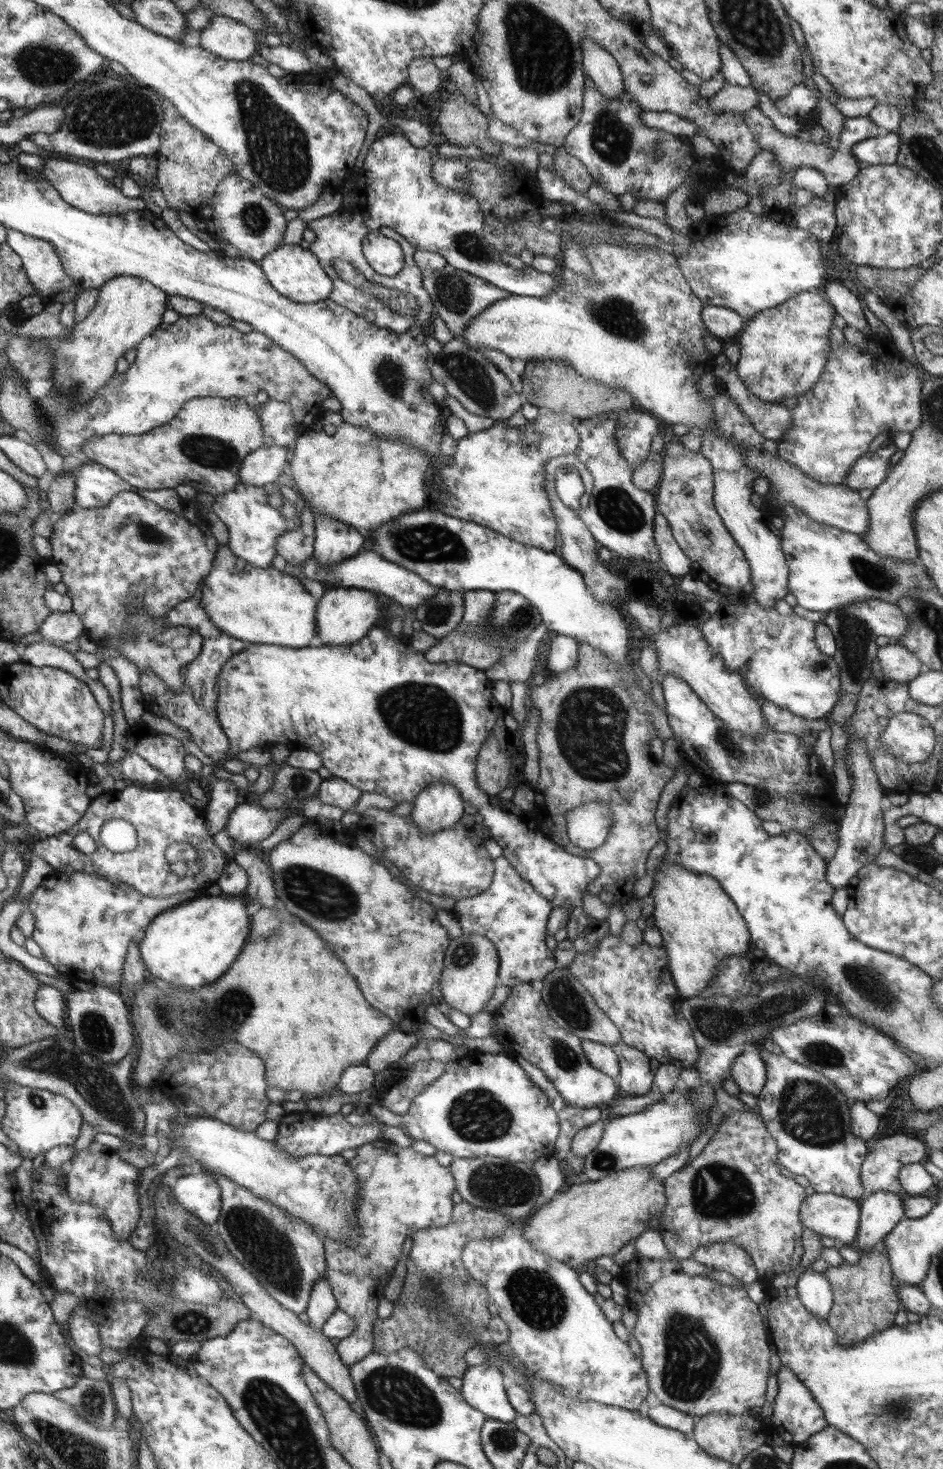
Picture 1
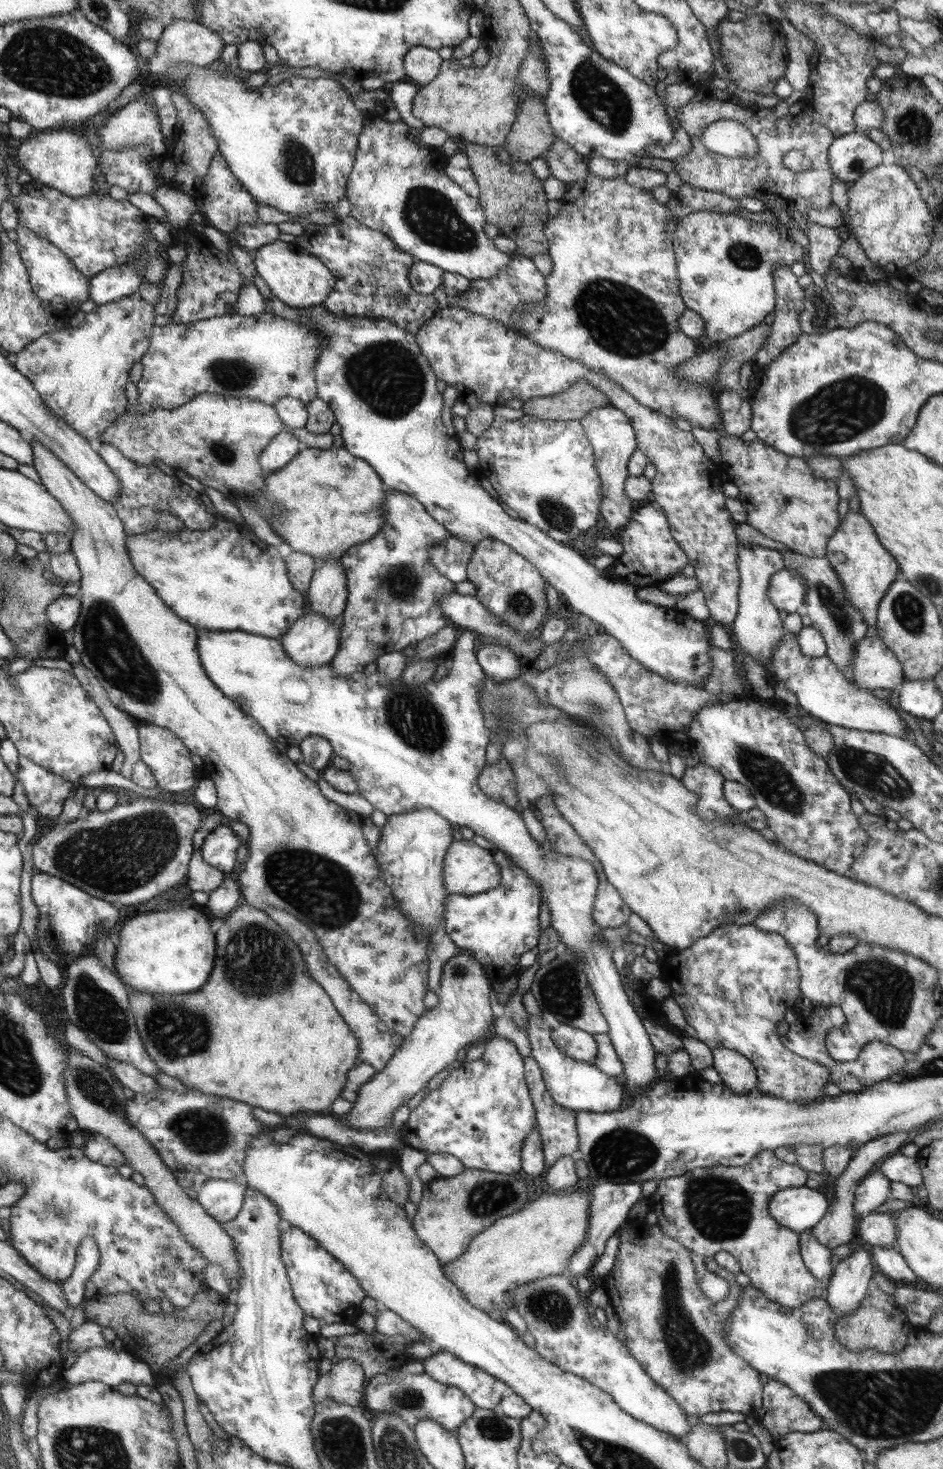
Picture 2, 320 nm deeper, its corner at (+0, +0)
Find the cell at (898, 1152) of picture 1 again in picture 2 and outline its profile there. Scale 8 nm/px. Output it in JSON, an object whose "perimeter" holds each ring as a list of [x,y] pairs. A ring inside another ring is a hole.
{"perimeter":[[[882,1171],[872,1172],[861,1180],[855,1190],[853,1207],[861,1217],[870,1214],[882,1206],[890,1197],[890,1180],[882,1175]]]}

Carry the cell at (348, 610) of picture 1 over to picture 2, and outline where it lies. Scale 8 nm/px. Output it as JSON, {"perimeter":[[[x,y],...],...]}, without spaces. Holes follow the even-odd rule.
{"perimeter":[[[309,610],[282,635],[281,643],[298,666],[329,664],[340,650],[341,624],[341,616],[331,620]]]}

